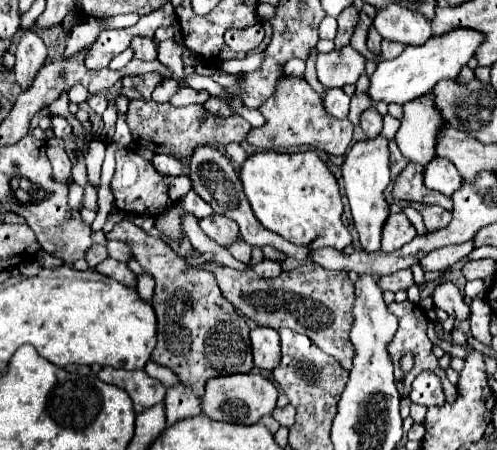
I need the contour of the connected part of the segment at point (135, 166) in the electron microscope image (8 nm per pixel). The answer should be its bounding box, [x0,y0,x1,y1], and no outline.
[111,150,191,218]

